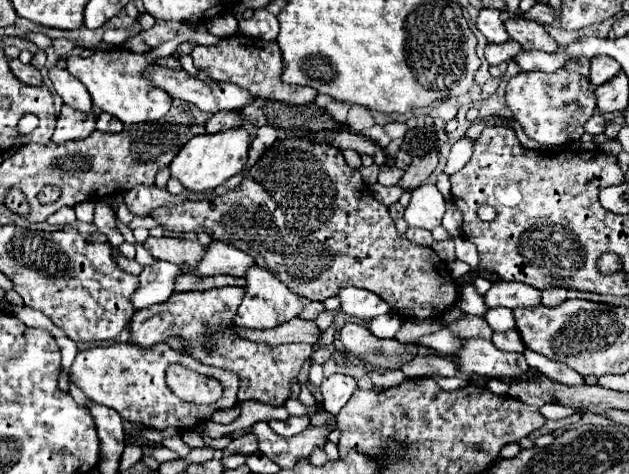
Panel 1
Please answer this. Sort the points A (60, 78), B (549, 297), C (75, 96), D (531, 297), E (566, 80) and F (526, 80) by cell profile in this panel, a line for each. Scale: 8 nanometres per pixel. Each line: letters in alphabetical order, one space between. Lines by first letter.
A C
B
D
E F

